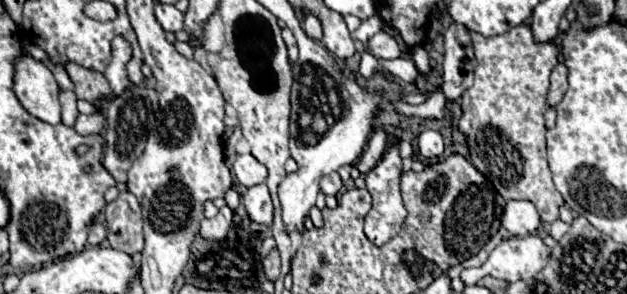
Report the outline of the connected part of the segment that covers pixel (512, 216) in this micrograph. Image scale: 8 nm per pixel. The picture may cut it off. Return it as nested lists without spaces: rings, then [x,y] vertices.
[[[510,200],[502,214],[502,226],[514,236],[528,236],[540,228],[542,220],[536,206],[528,200]]]

